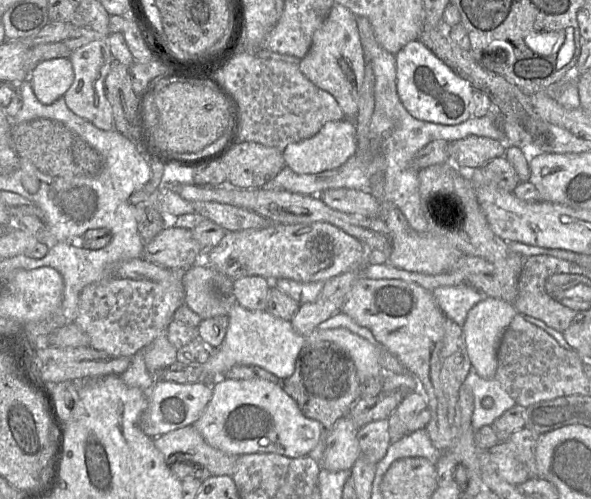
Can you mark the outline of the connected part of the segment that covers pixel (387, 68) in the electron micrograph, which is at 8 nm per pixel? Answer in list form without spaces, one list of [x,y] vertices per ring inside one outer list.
[[[365,17],[356,20],[364,55],[371,63],[375,77],[374,112],[370,127],[374,138],[381,138],[381,155],[385,158],[385,177],[383,198],[394,204],[405,216],[409,225],[417,232],[428,232],[419,195],[418,172],[411,167],[416,153],[435,140],[452,142],[468,136],[482,136],[498,140],[504,146],[505,136],[496,128],[491,116],[475,117],[457,125],[442,125],[418,120],[404,108],[397,93],[397,75],[395,55],[381,47],[375,38],[373,27]]]

